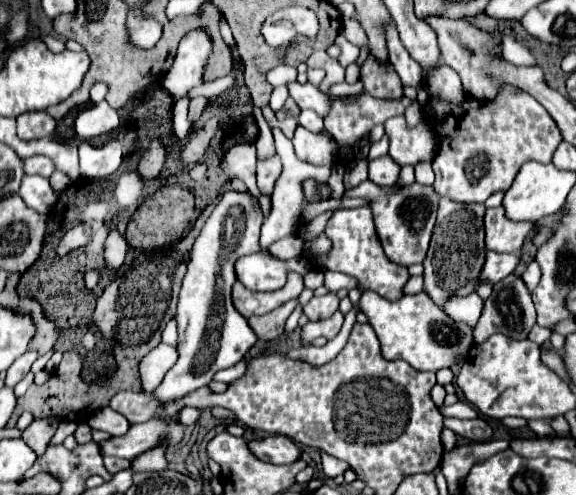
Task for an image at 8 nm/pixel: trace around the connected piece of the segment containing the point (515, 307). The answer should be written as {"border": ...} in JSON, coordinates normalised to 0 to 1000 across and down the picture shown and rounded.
{"border":[[[882,556],[858,576],[854,596],[844,604],[837,640],[830,644],[830,657],[823,661],[823,681],[826,681],[826,693],[840,693],[854,673],[875,673],[878,681],[889,681],[899,689],[899,685],[913,685],[927,657],[931,657],[931,624],[924,616],[920,588],[913,584],[903,560]]]}

